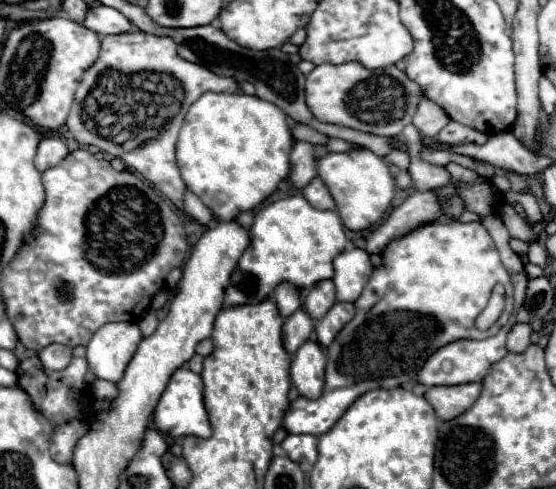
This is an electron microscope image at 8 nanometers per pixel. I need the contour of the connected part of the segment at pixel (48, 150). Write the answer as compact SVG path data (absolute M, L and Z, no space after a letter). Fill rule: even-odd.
M49 137L49 139L43 139L37 147L37 155L35 155L35 167L43 173L51 167L55 167L59 161L63 161L67 157L69 149L67 145L57 139L57 137Z

